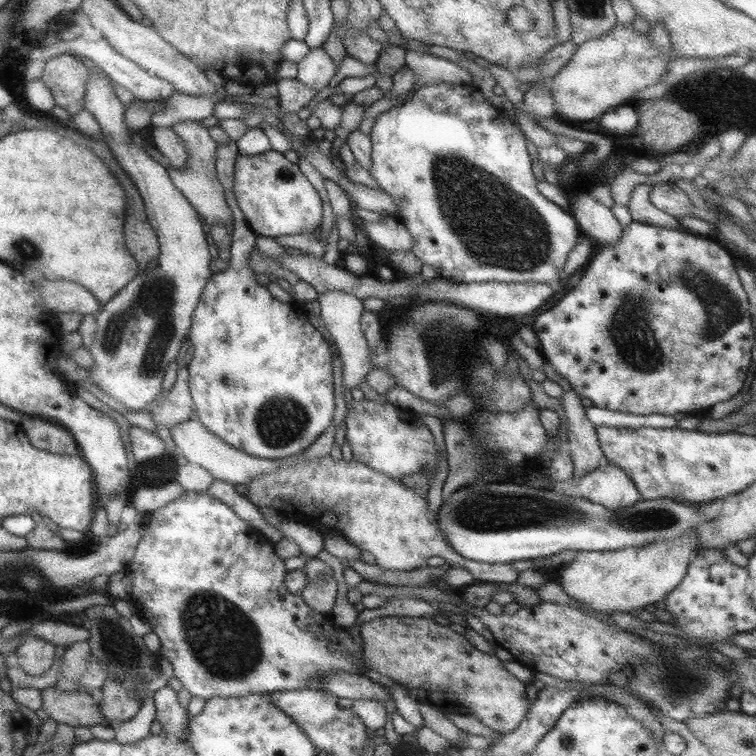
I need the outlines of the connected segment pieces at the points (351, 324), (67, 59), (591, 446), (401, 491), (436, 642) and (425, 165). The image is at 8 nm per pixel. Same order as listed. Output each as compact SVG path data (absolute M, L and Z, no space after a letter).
M330 291L321 294L318 298L321 316L329 330L332 339L339 349L339 356L343 361L343 386L348 390L358 387L358 384L373 370L370 360L370 349L360 327L360 316L365 308L360 297L340 291Z
M60 54L46 62L42 80L52 92L55 105L66 109L72 117L85 110L89 69L74 55Z
M573 388L561 396L568 418L569 451L575 482L580 482L588 472L599 468L600 458L604 456L595 433L595 424L588 420L580 397Z
M330 454L313 458L307 462L285 462L277 470L268 474L257 476L246 484L248 492L246 498L256 506L264 505L277 508L284 516L292 521L300 521L312 525L318 530L327 532L342 532L348 536L348 540L354 542L362 549L368 550L376 559L376 565L383 570L402 571L426 567L426 562L431 556L441 556L448 560L454 567L460 566L470 570L474 580L480 583L516 583L519 572L510 564L486 564L477 560L470 560L458 554L451 546L448 546L432 521L426 503L426 496L420 496L403 484L400 478L390 478L381 472L368 468L355 458L351 461L334 461Z
M380 616L363 623L360 635L364 640L363 653L370 670L388 675L408 687L413 695L419 696L421 703L472 716L503 734L512 732L528 715L531 700L526 696L526 683L512 675L495 654L476 649L466 637L457 634L448 625L436 623L432 617Z
M440 81L440 84L422 86L402 106L394 106L377 116L370 135L373 144L372 167L368 171L383 190L395 200L398 209L395 217L413 237L413 249L411 251L424 264L430 264L436 268L438 276L455 283L539 282L540 284L550 283L556 287L558 280L561 280L568 255L580 238L581 229L571 212L560 208L542 196L537 187L538 180L532 171L535 166L532 164L532 158L530 158L530 152L526 146L527 137L522 134L519 126L512 124L512 120L505 112L494 108L490 104L490 100L484 98L482 92L470 84L452 84L444 81Z

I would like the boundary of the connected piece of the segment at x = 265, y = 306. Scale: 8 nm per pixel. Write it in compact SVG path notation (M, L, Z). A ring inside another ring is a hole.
M229 142L222 151L216 151L216 174L224 186L224 195L233 214L231 258L228 268L215 272L201 294L193 312L189 330L195 353L188 363L189 389L195 404L195 417L234 448L261 459L283 459L300 454L332 424L334 414L333 353L326 339L308 321L303 307L295 302L280 302L264 285L256 281L249 267L249 256L256 246L256 232L248 226L234 194L234 175L238 145Z

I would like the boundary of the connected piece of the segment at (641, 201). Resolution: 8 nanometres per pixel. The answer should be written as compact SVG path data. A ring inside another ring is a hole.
M643 183L636 185L631 192L628 210L630 211L632 220L662 228L670 228L671 230L678 230L680 232L689 232L679 224L678 219L656 208L656 206L651 203L649 195L653 187L654 185L650 183Z

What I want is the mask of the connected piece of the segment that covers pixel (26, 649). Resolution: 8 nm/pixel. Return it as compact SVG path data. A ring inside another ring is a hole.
M31 636L17 649L18 661L26 674L42 676L54 665L56 647L50 641Z

